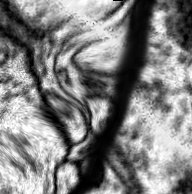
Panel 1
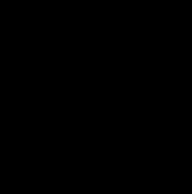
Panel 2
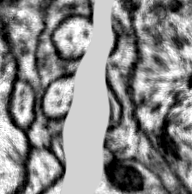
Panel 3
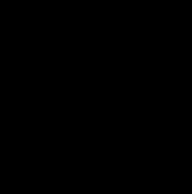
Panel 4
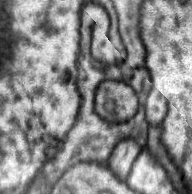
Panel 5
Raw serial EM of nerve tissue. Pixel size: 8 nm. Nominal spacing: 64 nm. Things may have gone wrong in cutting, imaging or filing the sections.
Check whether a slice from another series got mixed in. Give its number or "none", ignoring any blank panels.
none

